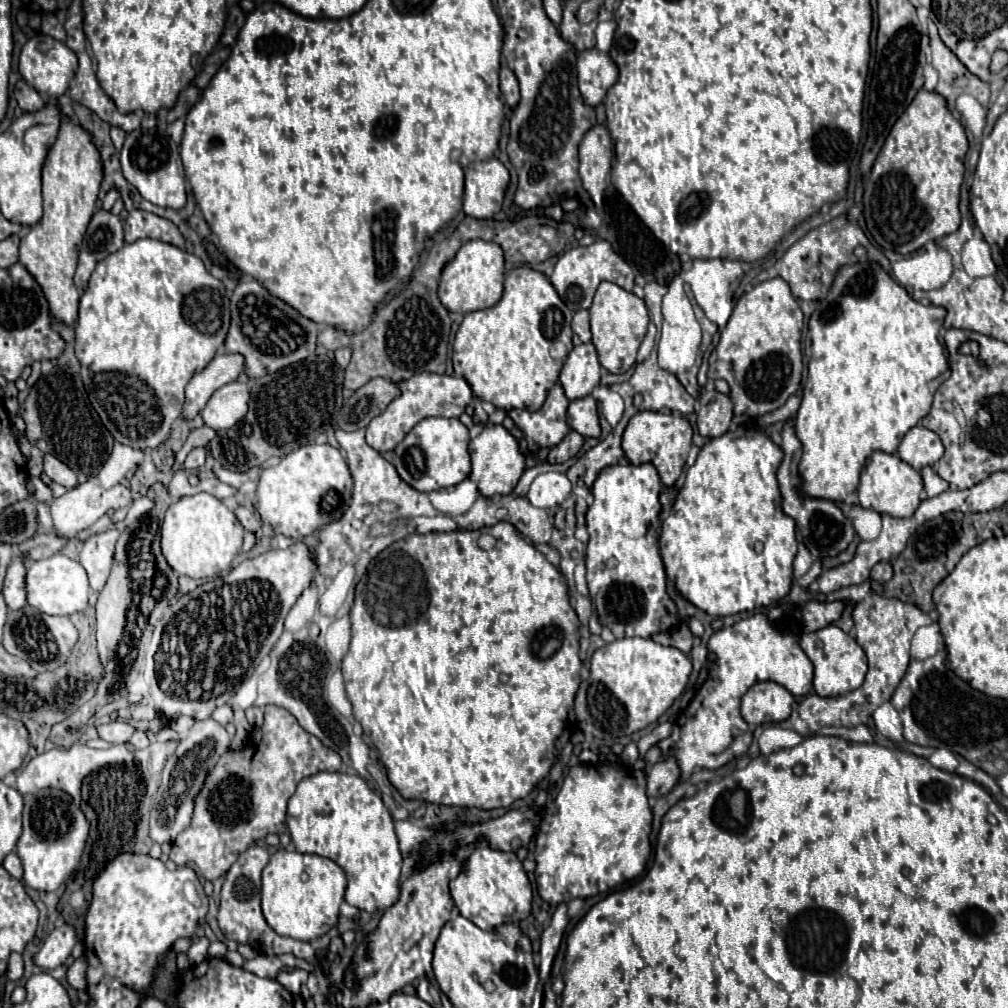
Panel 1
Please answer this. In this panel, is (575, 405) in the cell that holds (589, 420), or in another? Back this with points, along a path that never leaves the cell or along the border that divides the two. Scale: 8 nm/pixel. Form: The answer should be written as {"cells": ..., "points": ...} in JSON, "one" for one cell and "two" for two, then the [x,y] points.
{"cells":"one","points":[[578,415]]}

